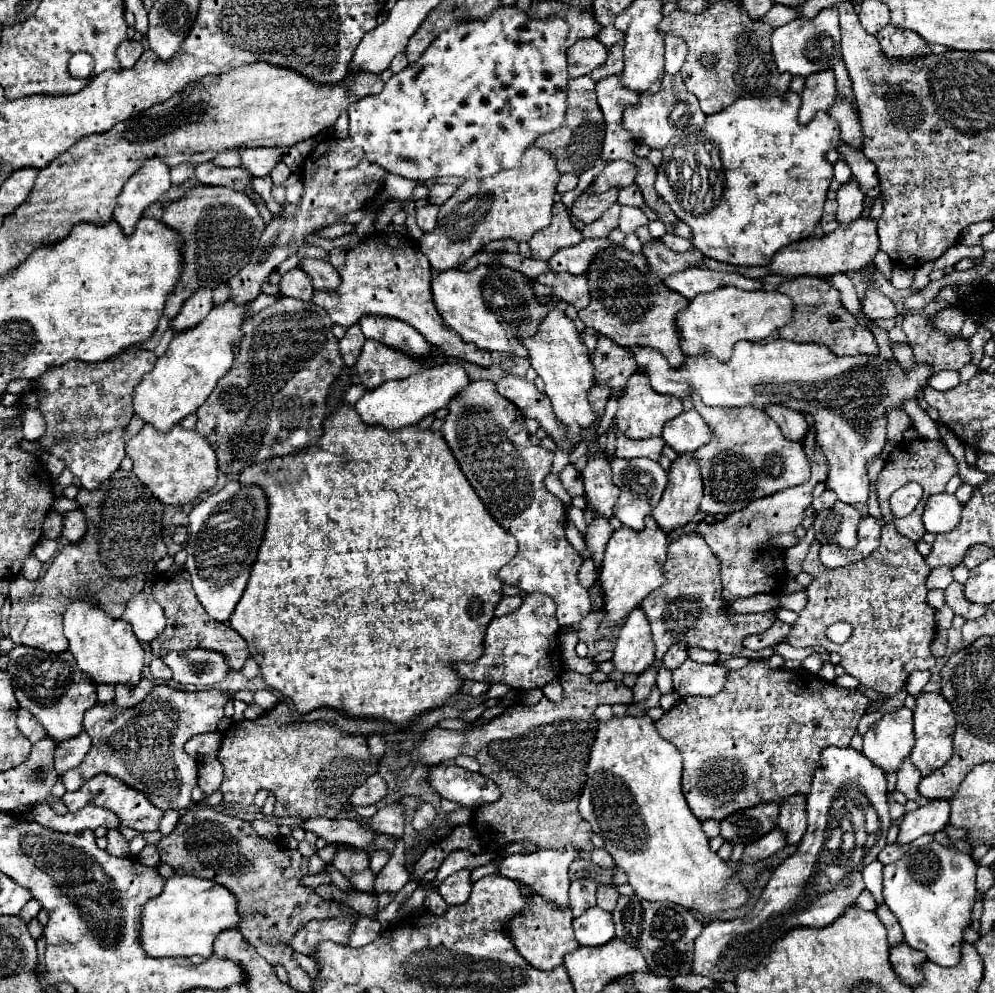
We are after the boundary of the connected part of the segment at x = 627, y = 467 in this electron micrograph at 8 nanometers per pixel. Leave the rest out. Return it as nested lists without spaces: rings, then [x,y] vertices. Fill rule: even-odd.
[[[636,457],[636,459],[610,459],[612,465],[612,481],[614,485],[620,487],[620,497],[614,505],[614,515],[620,519],[622,525],[632,527],[632,529],[644,529],[644,517],[652,511],[652,507],[660,501],[664,487],[668,483],[666,471],[656,463],[646,457]]]

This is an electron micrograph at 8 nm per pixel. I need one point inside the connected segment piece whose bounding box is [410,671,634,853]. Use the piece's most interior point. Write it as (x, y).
(537, 754)

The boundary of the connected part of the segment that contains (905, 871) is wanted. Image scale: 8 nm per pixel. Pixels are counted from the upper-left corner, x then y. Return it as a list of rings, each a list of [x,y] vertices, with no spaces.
[[[932,841],[924,847],[912,845],[902,859],[884,867],[884,903],[902,925],[906,943],[914,949],[924,951],[926,957],[936,965],[952,967],[960,961],[962,931],[972,921],[970,911],[974,901],[976,901],[976,863],[968,853],[962,853],[956,847],[946,847],[938,841]]]

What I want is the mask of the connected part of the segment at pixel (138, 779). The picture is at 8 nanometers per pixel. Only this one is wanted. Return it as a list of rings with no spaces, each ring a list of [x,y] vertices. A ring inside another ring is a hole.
[[[158,683],[152,687],[150,697],[134,709],[122,709],[116,701],[96,703],[84,715],[84,731],[92,739],[92,747],[78,767],[60,775],[66,791],[76,791],[90,777],[108,773],[142,791],[160,809],[180,811],[190,807],[190,793],[198,781],[198,763],[184,751],[184,745],[190,737],[218,727],[230,697],[228,691],[218,689],[186,693]]]

